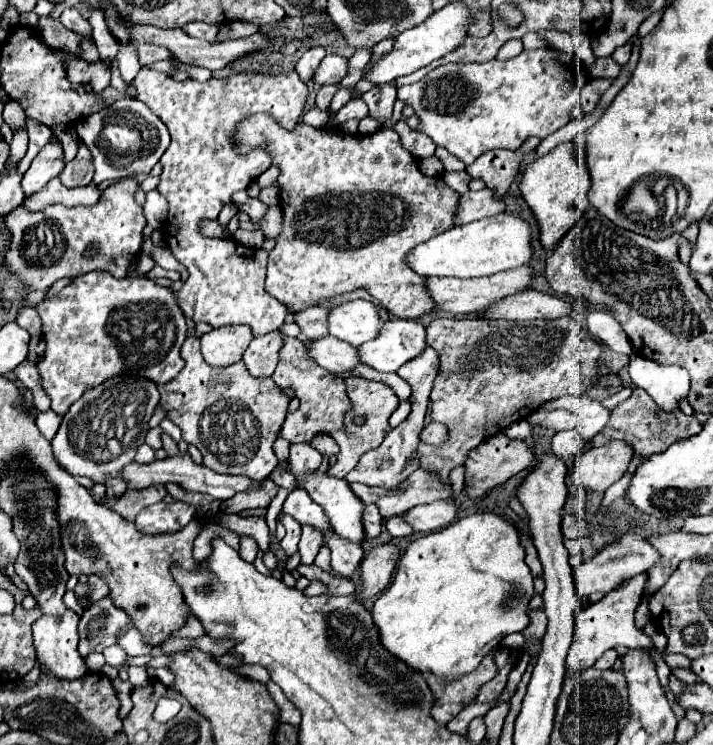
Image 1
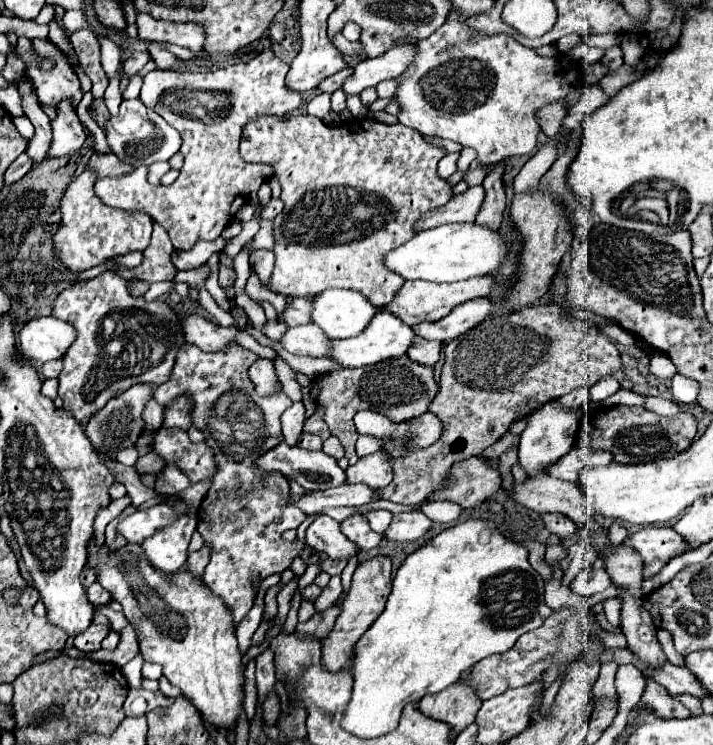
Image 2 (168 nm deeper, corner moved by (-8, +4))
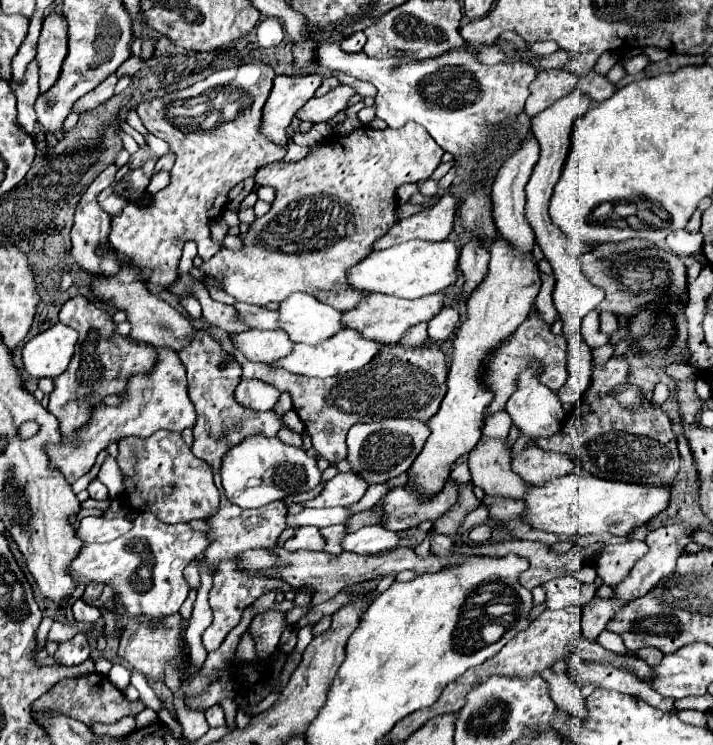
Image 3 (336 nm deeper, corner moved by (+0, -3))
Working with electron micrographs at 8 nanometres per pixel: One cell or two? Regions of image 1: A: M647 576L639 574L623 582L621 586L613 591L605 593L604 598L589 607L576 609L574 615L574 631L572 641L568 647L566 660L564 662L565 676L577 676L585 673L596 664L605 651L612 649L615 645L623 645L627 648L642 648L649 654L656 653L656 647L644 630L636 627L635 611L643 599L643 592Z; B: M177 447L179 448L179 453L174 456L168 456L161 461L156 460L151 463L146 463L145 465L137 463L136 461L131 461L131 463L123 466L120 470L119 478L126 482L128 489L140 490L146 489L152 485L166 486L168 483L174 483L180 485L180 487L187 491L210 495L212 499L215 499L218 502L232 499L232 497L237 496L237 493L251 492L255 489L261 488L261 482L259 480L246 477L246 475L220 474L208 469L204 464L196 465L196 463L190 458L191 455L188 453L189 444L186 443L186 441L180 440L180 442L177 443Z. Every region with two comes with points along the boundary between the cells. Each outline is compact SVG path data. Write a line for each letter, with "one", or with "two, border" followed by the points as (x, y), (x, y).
A: one
B: one

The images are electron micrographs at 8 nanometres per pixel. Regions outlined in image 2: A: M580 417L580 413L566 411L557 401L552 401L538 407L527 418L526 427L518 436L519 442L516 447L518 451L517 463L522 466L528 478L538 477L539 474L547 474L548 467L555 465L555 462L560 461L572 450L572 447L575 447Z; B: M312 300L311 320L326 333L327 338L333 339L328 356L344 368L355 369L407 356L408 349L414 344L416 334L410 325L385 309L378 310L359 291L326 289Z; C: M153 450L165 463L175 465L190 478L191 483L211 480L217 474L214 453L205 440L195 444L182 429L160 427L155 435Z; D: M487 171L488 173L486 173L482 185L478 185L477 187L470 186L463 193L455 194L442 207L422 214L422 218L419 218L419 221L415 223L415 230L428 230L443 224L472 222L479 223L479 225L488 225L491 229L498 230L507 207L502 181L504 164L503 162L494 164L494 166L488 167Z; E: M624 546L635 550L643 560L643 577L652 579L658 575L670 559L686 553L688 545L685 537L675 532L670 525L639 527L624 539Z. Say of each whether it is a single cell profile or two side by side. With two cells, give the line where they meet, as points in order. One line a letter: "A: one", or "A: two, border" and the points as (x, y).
A: one
B: two, border (378, 312), (373, 315), (367, 325), (355, 336), (335, 338), (333, 340)
C: one
D: two, border (482, 184), (484, 197), (475, 216), (476, 221)
E: one

